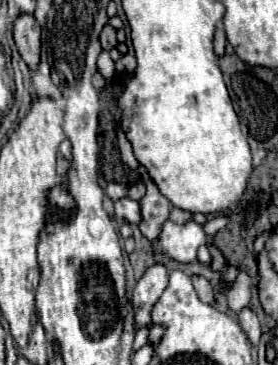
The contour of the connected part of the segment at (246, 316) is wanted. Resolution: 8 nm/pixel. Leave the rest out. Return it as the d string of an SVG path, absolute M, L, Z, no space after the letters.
M245 307L245 309L241 309L241 311L237 313L237 317L239 317L239 323L241 323L243 331L247 333L249 341L251 341L253 345L257 345L257 341L259 341L259 337L261 337L261 327L259 327L257 315L255 315L249 307Z

